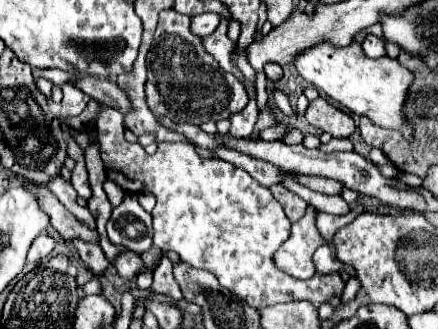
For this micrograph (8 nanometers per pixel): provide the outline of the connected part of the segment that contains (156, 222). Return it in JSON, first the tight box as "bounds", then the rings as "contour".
{"bounds":[97,107,345,307],"contour":[[[105,107],[97,119],[99,129],[99,145],[101,145],[101,157],[107,167],[107,177],[117,181],[127,191],[151,191],[157,195],[157,205],[153,209],[153,229],[155,237],[153,243],[163,251],[177,251],[181,261],[195,267],[205,269],[217,277],[221,287],[233,291],[235,295],[241,295],[251,307],[269,307],[277,303],[289,303],[289,301],[309,301],[315,307],[319,307],[323,301],[331,301],[333,295],[341,293],[345,283],[343,279],[333,275],[313,275],[307,281],[293,279],[291,275],[285,275],[273,265],[273,253],[281,247],[281,243],[289,237],[291,221],[281,211],[281,205],[273,199],[271,191],[267,187],[261,187],[247,171],[223,161],[223,159],[205,159],[201,157],[191,141],[183,143],[159,143],[155,155],[147,155],[141,145],[131,145],[123,137],[123,115],[113,109]]]}

